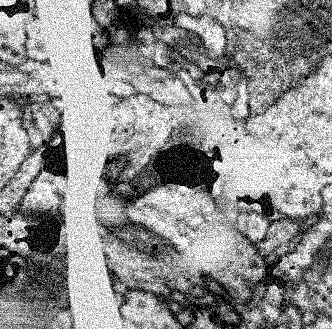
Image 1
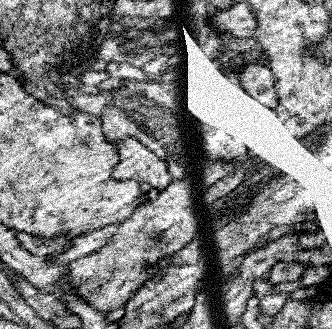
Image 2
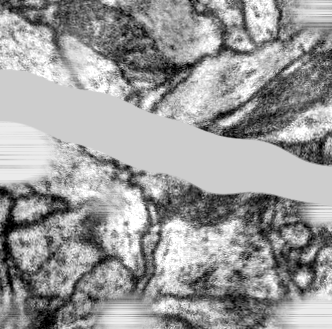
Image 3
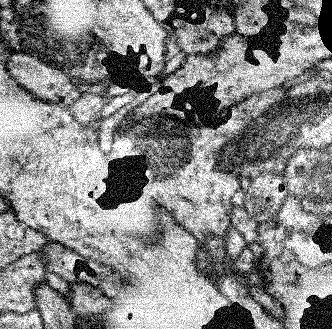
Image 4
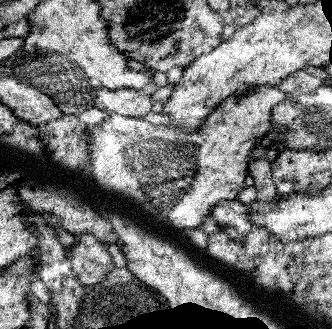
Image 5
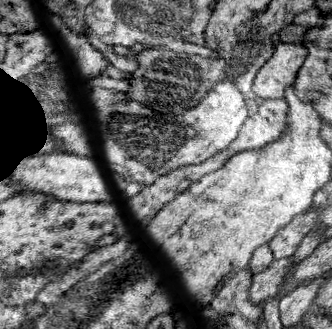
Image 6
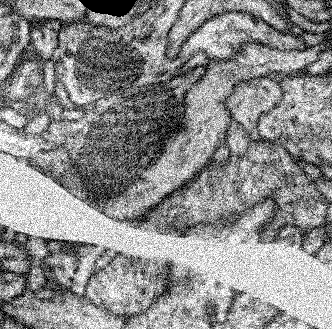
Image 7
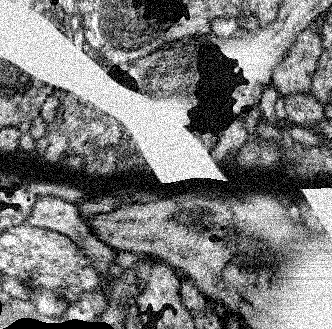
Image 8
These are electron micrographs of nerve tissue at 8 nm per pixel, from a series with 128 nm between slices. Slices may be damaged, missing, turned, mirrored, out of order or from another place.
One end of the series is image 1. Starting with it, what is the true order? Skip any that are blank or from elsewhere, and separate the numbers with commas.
1, 2, 3, 4, 5, 6, 7, 8

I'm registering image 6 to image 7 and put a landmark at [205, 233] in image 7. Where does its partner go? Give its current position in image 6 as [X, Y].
[256, 172]

